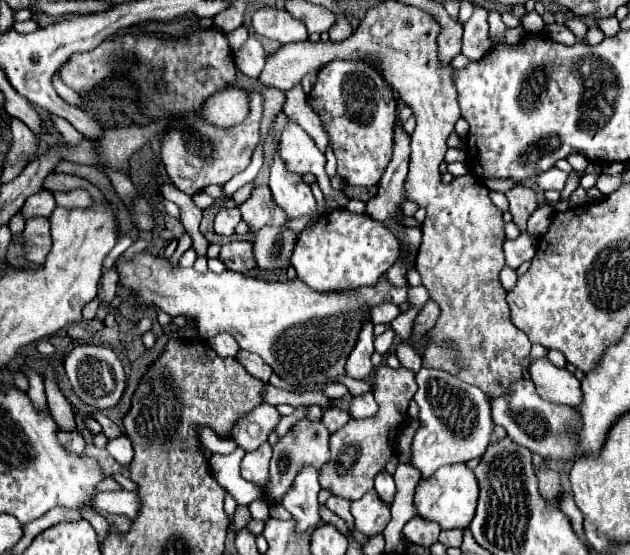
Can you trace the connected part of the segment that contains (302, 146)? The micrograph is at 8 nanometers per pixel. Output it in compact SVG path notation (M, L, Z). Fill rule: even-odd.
M288 120L286 130L282 132L282 140L280 140L280 154L282 160L286 162L288 170L294 170L296 174L316 174L316 178L320 180L320 188L324 192L326 198L336 200L342 208L346 206L346 196L342 190L334 190L330 186L330 178L324 172L324 164L326 158L320 152L320 148L316 146L316 142L292 120Z

